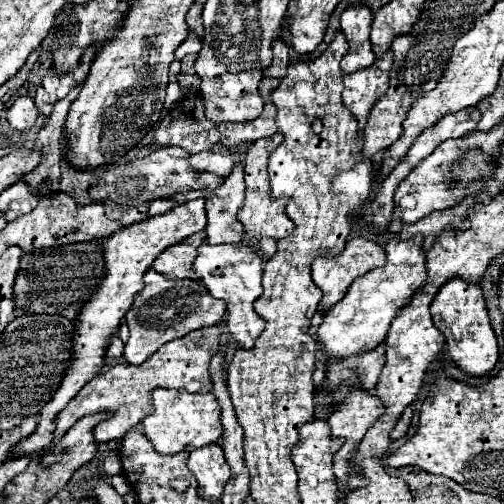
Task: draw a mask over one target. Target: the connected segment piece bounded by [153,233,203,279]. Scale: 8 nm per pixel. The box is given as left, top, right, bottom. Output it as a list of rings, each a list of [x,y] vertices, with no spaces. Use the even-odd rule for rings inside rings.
[[[197,235],[187,237],[181,243],[175,243],[171,247],[167,247],[165,251],[159,253],[159,257],[153,263],[153,269],[165,277],[173,277],[173,279],[189,279],[193,277],[191,271],[191,261],[195,259],[197,247],[203,243],[203,239]]]

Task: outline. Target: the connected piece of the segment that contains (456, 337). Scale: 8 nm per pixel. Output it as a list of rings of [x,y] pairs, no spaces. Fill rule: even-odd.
[[[461,277],[449,279],[445,285],[439,287],[439,291],[431,303],[431,315],[433,315],[435,327],[439,327],[445,335],[447,349],[449,349],[453,361],[465,373],[485,375],[495,367],[495,363],[499,359],[499,347],[497,347],[493,327],[489,323],[481,287],[477,283],[467,283]]]

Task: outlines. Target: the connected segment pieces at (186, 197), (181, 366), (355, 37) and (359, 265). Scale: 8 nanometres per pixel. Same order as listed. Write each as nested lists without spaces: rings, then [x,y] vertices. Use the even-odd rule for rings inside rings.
[[[235,161],[231,175],[217,189],[201,189],[191,193],[181,193],[173,197],[177,203],[191,201],[197,197],[205,197],[207,205],[207,227],[205,227],[205,243],[229,243],[237,245],[243,241],[243,225],[239,225],[235,213],[243,203],[245,179],[243,179],[243,161]]]
[[[223,323],[197,329],[185,337],[169,341],[153,357],[149,357],[143,365],[131,367],[125,363],[117,363],[109,371],[101,373],[99,377],[93,377],[69,401],[69,405],[55,417],[55,425],[59,427],[55,433],[65,433],[75,421],[79,421],[85,415],[107,413],[109,417],[105,421],[101,421],[99,425],[95,425],[95,429],[93,429],[95,443],[107,443],[113,439],[121,439],[123,433],[127,433],[133,425],[137,425],[145,417],[145,413],[151,411],[151,391],[155,387],[209,393],[211,391],[209,361],[219,351],[219,347],[223,345],[221,333],[227,333],[227,327]]]
[[[355,3],[341,13],[341,31],[349,41],[349,51],[341,59],[343,73],[359,71],[371,61],[375,61],[373,45],[369,41],[369,25],[371,25],[371,9],[365,3]]]
[[[353,237],[353,239],[349,239],[347,245],[345,245],[345,249],[339,255],[335,255],[335,257],[329,257],[329,255],[315,257],[315,261],[311,263],[313,281],[323,291],[323,297],[319,301],[319,311],[327,309],[329,305],[335,305],[345,295],[345,291],[349,289],[349,285],[357,277],[369,273],[375,267],[381,267],[383,263],[385,263],[385,249],[381,245],[377,245],[375,241],[365,239],[365,237]]]

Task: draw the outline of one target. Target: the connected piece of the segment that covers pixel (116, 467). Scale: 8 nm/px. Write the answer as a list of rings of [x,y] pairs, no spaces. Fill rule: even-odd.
[[[111,453],[111,455],[103,461],[103,471],[105,471],[107,477],[113,477],[113,475],[121,473],[121,463],[119,463],[117,453]]]

